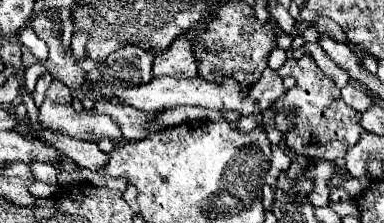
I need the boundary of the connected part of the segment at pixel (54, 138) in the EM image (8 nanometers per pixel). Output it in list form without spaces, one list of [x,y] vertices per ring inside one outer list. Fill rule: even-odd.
[[[37,127],[33,131],[35,135],[43,135],[47,143],[55,143],[55,147],[59,147],[59,151],[63,151],[65,155],[71,155],[75,163],[85,163],[85,167],[89,167],[91,171],[103,171],[107,167],[107,155],[99,149],[97,143],[87,143],[53,131],[41,131]]]

